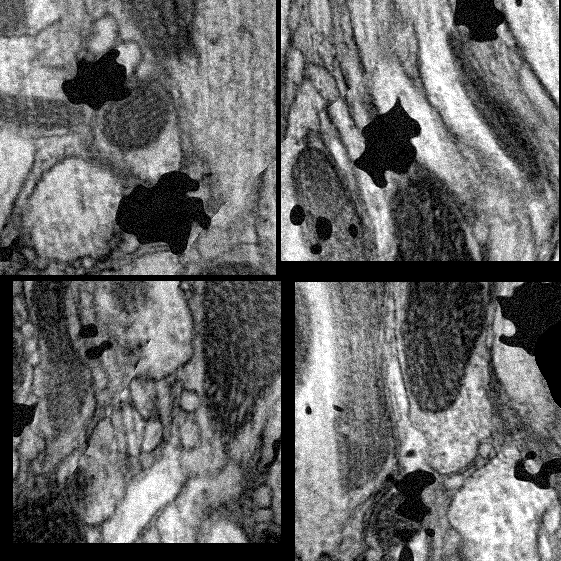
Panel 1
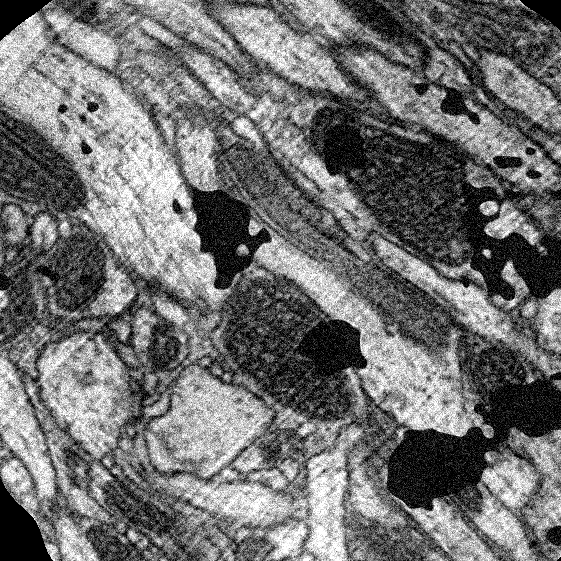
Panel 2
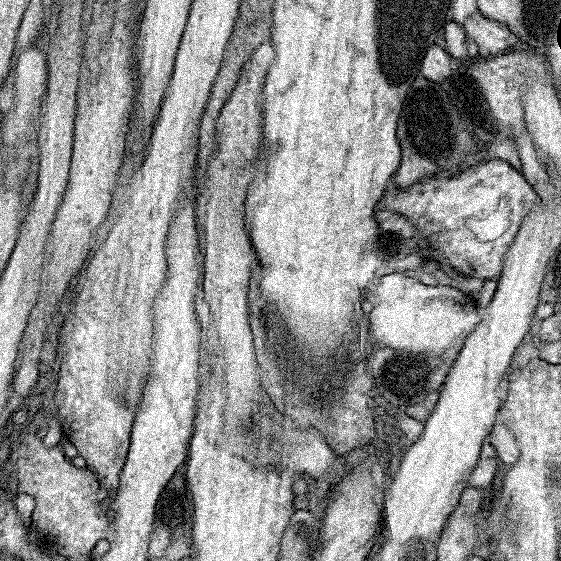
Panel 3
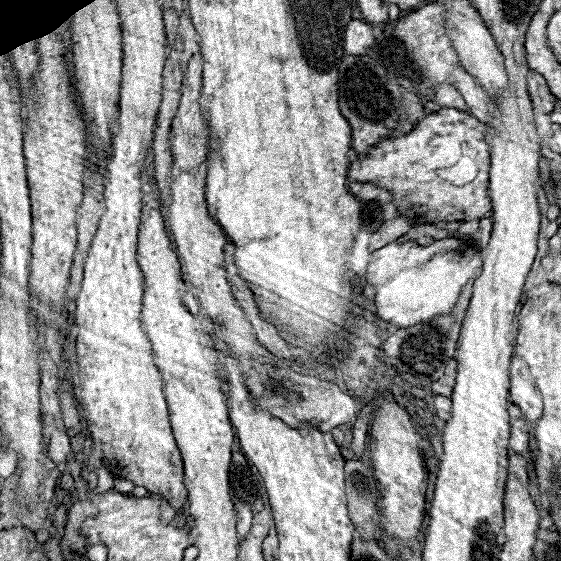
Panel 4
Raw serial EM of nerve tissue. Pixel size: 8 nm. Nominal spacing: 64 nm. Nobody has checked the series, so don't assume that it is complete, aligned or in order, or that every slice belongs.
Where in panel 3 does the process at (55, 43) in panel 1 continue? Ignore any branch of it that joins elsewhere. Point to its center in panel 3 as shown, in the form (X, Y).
(492, 37)

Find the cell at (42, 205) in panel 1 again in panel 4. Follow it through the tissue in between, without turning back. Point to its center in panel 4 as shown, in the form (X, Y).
(448, 141)

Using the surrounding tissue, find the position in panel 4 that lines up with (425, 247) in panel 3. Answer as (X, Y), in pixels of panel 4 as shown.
(409, 206)

